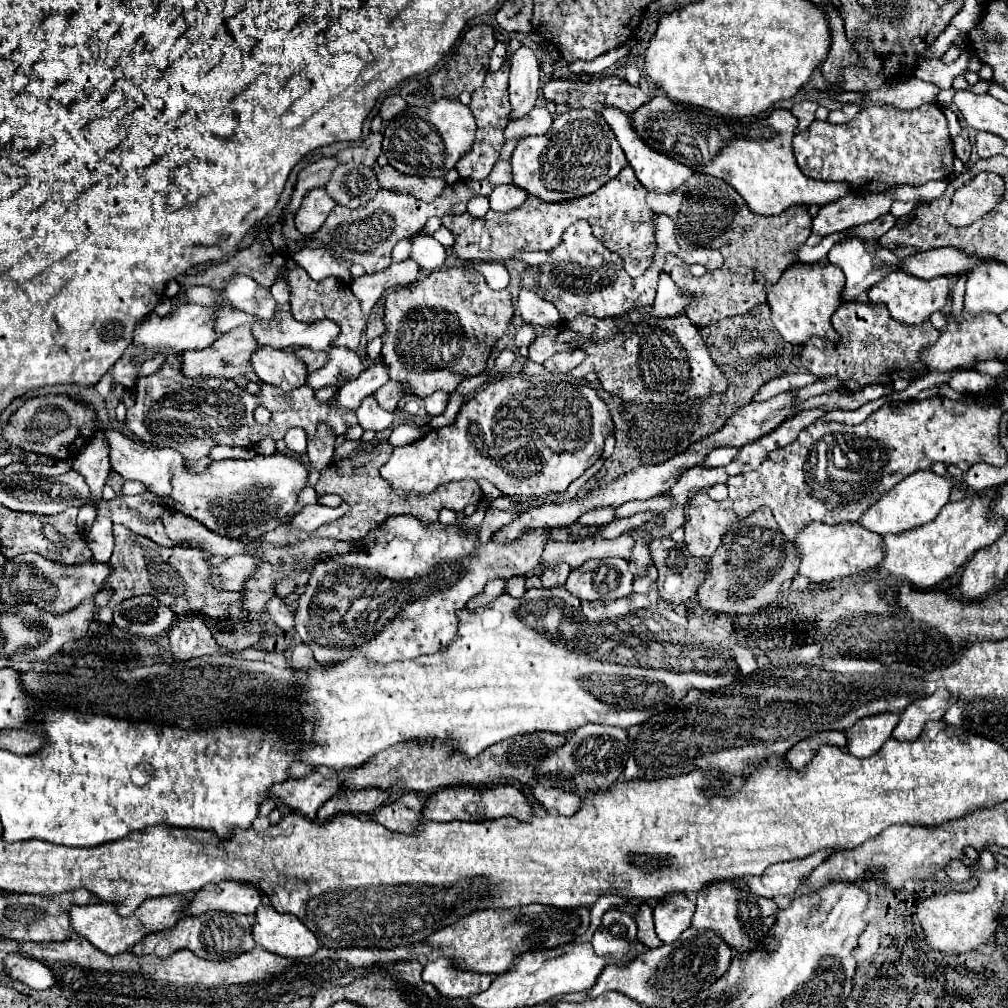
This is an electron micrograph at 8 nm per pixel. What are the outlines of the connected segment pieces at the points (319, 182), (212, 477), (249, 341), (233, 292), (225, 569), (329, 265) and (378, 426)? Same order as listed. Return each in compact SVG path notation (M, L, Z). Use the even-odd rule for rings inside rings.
M324 157L312 165L308 165L306 169L300 171L298 175L298 183L296 183L296 189L294 189L294 197L288 205L288 209L284 211L284 215L288 213L294 213L298 209L298 205L302 203L306 191L314 189L314 187L324 187L328 181L330 181L330 175L334 173L334 169L338 167L338 161L334 157Z
M106 429L104 435L108 439L114 471L118 471L126 481L144 483L146 491L162 499L164 507L200 521L206 529L218 523L218 507L254 507L254 511L266 511L266 515L274 515L274 519L284 519L296 511L298 495L308 483L308 471L304 465L282 453L270 457L256 455L248 461L212 461L204 473L198 473L184 465L184 459L176 449L144 447L116 429Z
M236 327L236 329L220 335L206 349L182 353L182 371L188 377L198 377L198 375L214 375L214 377L226 377L226 379L246 377L252 371L252 367L250 367L250 355L254 355L254 351L258 351L258 347L260 345L254 339L250 327Z
M236 275L228 279L222 289L222 303L232 309L244 311L264 321L264 317L272 317L276 313L276 301L270 289L258 285L254 279L246 275Z
M252 555L230 557L222 565L212 569L210 585L224 589L224 591L242 591L248 575L252 575L252 571L258 563L260 563L260 559L256 559Z
M304 247L304 249L296 251L296 253L290 253L290 257L292 257L300 267L304 267L304 269L308 271L308 275L310 275L312 279L316 279L316 281L322 281L322 279L326 279L326 277L336 277L336 279L348 281L348 277L350 277L346 265L338 263L338 261L330 255L330 251L326 251L326 249L322 249L322 247L318 247L318 249L308 249L308 247Z
M370 395L366 397L358 407L356 407L356 417L362 429L372 429L372 431L384 431L392 425L394 421L394 413L382 409L378 405L378 401Z

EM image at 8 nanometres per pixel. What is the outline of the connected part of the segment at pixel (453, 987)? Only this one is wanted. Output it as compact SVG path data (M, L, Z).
M438 957L424 965L422 981L432 983L446 997L472 997L488 989L492 977L476 971L462 971L450 963L448 957Z

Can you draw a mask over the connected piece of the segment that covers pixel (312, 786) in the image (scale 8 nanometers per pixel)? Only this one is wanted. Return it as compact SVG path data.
M310 773L306 779L288 779L284 783L274 785L270 791L272 795L298 811L300 815L308 819L316 819L318 807L332 799L334 793L338 793L338 787L342 787L344 777L340 775L320 775L320 773Z

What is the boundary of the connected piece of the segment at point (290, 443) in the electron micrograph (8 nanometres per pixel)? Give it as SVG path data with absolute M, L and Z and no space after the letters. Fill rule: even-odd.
M290 429L288 433L286 433L286 437L284 437L284 441L286 441L286 447L290 449L290 451L294 451L294 453L298 453L298 455L304 455L306 453L306 431L302 431L302 429Z

